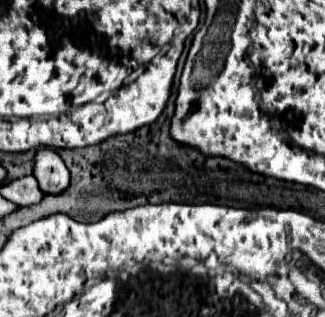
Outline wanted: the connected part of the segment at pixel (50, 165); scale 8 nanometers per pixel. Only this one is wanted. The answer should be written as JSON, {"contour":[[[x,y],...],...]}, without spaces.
{"contour":[[[39,149],[35,155],[35,179],[47,195],[63,193],[69,187],[69,169],[53,149]]]}

